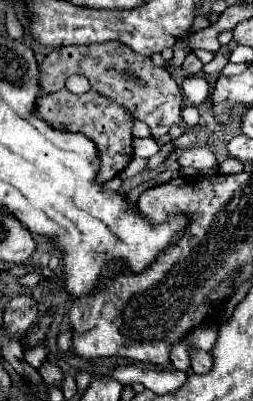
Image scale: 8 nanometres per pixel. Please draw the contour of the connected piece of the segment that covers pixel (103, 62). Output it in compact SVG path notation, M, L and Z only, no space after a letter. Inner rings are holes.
M102 43L102 45L68 45L54 49L46 55L40 71L40 85L44 93L54 93L64 89L64 81L70 75L84 75L94 91L100 91L100 95L108 95L110 99L116 99L116 103L128 107L136 119L146 123L150 127L150 133L154 137L164 137L170 131L170 125L180 125L180 107L182 107L183 95L181 87L166 67L156 67L150 57L144 57L140 53L134 53L130 47L124 47L122 43Z

